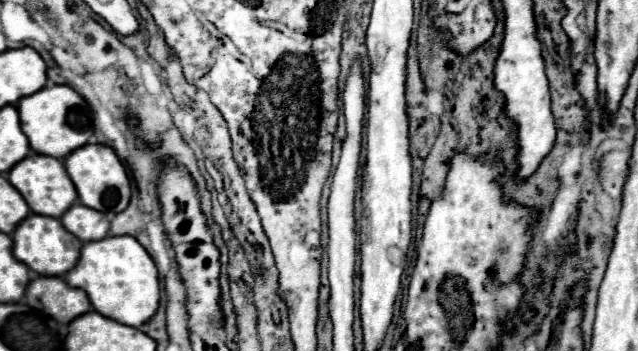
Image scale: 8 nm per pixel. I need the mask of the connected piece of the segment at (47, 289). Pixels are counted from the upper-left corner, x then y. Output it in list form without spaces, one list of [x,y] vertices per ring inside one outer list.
[[[38,276],[28,284],[26,304],[30,308],[40,308],[40,312],[48,312],[56,322],[68,324],[76,316],[92,310],[92,304],[84,290],[70,288],[58,276]]]

